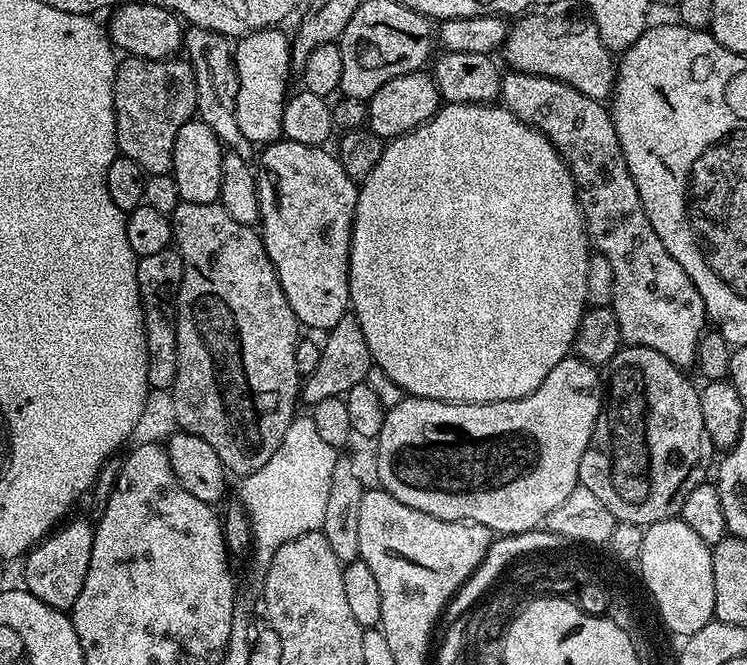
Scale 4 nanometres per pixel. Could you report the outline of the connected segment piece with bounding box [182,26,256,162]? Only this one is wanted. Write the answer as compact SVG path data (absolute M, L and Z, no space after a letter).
M190 26L184 31L183 49L193 68L196 78L196 114L204 124L214 130L222 144L240 158L253 161L256 148L238 127L237 96L238 76L235 65L234 50L229 37L216 31Z

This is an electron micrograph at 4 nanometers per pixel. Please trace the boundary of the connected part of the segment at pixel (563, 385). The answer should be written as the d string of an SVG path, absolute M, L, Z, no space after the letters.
M566 358L550 370L550 374L530 394L526 394L517 400L499 400L493 404L451 404L448 400L431 400L421 396L405 395L398 406L387 409L382 422L382 430L375 441L376 447L376 472L380 475L379 487L389 492L398 502L406 502L414 510L422 510L422 514L430 514L439 520L469 520L471 524L486 526L493 534L511 534L529 532L539 529L547 521L548 515L578 487L580 478L580 463L582 454L592 437L592 431L596 425L596 419L600 417L600 406L604 399L602 389L602 376L593 365L579 358Z

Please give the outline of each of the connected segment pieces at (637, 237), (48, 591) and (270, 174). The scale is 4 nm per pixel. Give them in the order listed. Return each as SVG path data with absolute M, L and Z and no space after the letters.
M511 70L501 75L500 96L518 119L539 130L556 147L574 178L576 197L580 200L580 209L588 226L591 247L604 256L606 262L610 262L610 270L614 270L614 294L610 307L614 318L618 318L621 341L628 346L658 350L658 354L666 354L674 366L691 369L696 364L700 336L706 331L702 294L698 294L686 270L670 258L666 246L662 246L658 234L654 234L654 226L650 226L642 210L634 178L630 178L626 158L622 158L622 146L614 130L611 111L601 101L586 98L586 94L574 90L566 82Z
M69 519L59 530L53 531L51 535L41 540L22 560L24 563L23 587L30 594L34 594L34 598L46 602L46 606L61 610L70 610L78 594L82 594L92 549L93 525L87 519L86 521L71 520Z
M278 139L263 145L258 156L256 185L260 195L260 222L258 231L264 239L266 254L278 274L278 282L288 299L290 310L305 329L333 328L343 316L349 315L348 255L352 223L356 213L357 181L343 169L340 159L327 147L306 146L302 142Z

